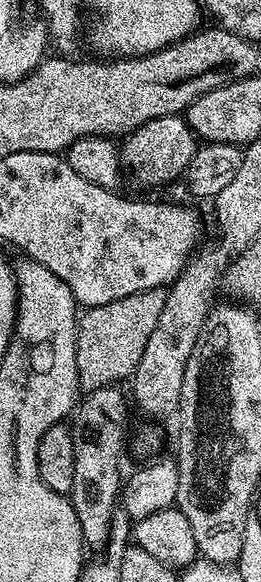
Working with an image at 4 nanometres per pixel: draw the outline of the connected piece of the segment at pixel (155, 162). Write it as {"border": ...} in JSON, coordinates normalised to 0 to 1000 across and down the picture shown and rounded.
{"border":[[[697,198],[621,199],[617,203],[579,204],[571,211],[556,211],[540,218],[517,220],[502,229],[490,229],[467,242],[456,254],[460,290],[483,302],[483,308],[490,302],[510,314],[533,320],[556,323],[617,320],[663,311],[678,304],[690,308],[713,297],[716,285],[759,253],[759,235]]]}

